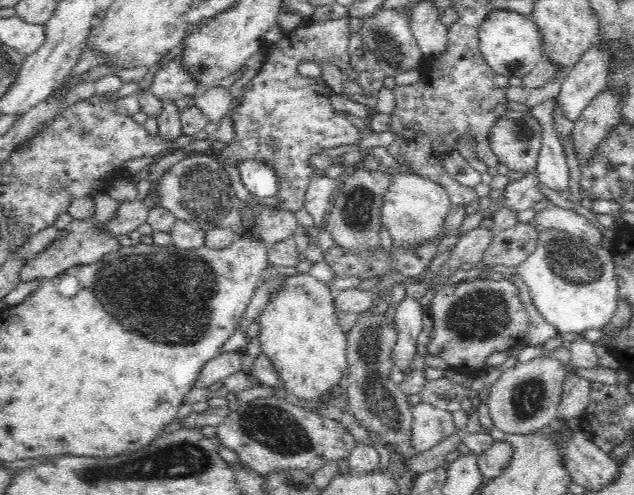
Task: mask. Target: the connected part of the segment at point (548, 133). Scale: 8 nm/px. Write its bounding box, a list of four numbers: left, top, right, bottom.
[527,99,570,197]

